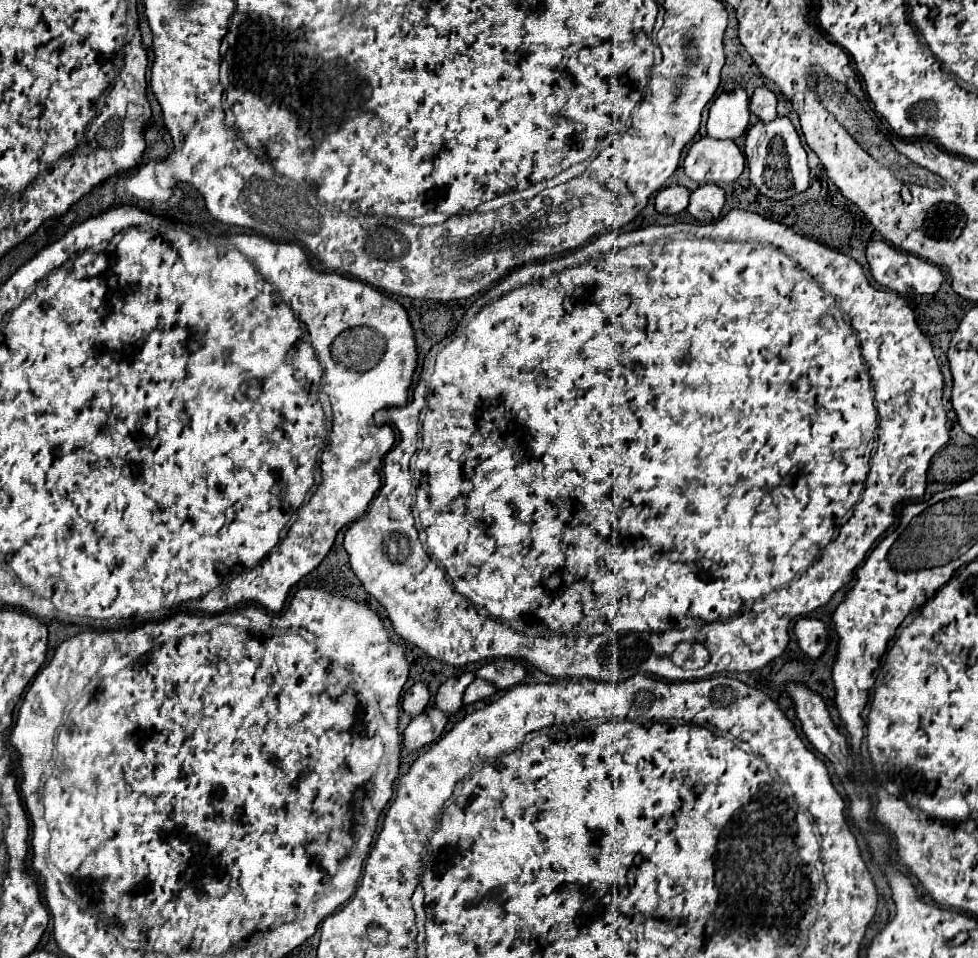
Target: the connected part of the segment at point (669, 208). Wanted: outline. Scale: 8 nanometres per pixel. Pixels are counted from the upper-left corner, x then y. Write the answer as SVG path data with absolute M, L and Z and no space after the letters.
M672 185L672 187L664 187L658 195L656 195L656 209L660 213L680 213L682 209L686 209L690 199L690 191L682 185Z

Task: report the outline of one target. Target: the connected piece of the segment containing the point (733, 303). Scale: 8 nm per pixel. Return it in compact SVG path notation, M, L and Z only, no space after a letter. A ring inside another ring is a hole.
M732 209L724 215L724 219L720 221L714 221L714 223L707 223L700 225L692 225L692 223L678 222L670 225L652 225L646 228L635 230L633 232L620 233L617 235L616 231L607 232L589 244L572 251L566 255L552 259L552 261L540 261L538 263L530 263L530 265L524 265L516 271L512 271L510 275L506 275L496 287L492 287L486 295L482 295L474 305L471 305L465 316L466 320L464 324L467 324L462 331L462 335L454 336L449 339L444 339L440 343L433 346L424 358L422 365L422 371L419 376L419 380L425 383L418 383L418 387L414 389L414 401L404 405L404 407L398 407L398 409L392 409L390 411L390 417L392 417L392 423L396 425L396 429L400 431L400 443L388 451L388 455L384 457L384 485L382 489L378 491L378 495L374 497L374 501L370 503L368 511L358 519L354 521L346 535L344 535L344 549L348 551L350 555L350 565L354 569L354 573L358 575L358 579L362 581L364 589L386 609L388 613L388 619L394 627L394 631L408 643L420 647L426 655L442 661L442 663L448 663L448 665L454 665L454 667L462 667L466 663L476 663L476 661L486 661L486 659L496 659L496 657L510 657L510 659L524 659L528 663L532 663L536 669L540 669L542 673L550 675L550 677L556 677L556 679L582 679L582 677L588 677L588 679L596 679L596 681L610 681L610 683L618 683L618 681L624 681L632 675L638 675L638 673L650 673L650 675L656 675L656 677L662 677L662 679L668 679L668 681L688 681L688 679L704 679L704 677L712 677L712 675L720 675L720 673L732 673L732 671L738 671L738 673L744 673L744 671L756 671L756 669L762 669L766 667L772 659L780 657L788 643L790 643L790 623L810 611L814 611L816 607L822 607L826 605L834 593L838 589L842 589L844 585L848 585L852 581L852 575L854 575L854 569L864 561L866 553L870 551L872 543L884 535L892 525L894 525L894 515L896 515L896 507L904 501L920 501L924 497L924 491L926 491L926 475L928 475L928 465L930 465L930 459L934 457L934 453L948 441L948 429L946 429L946 411L942 407L942 373L940 373L940 365L932 353L932 343L930 339L918 329L916 325L916 319L914 319L914 313L912 309L906 305L906 301L894 293L894 291L882 291L882 289L876 289L868 283L864 271L862 271L862 265L858 265L854 259L850 259L848 255L844 253L838 253L818 241L812 241L804 235L798 235L796 231L792 231L790 227L786 227L781 222L775 222L770 219L762 217L762 215L756 215L756 213L748 213L748 211L740 211L740 209ZM419 536L428 536L428 549L432 551L434 559L444 565L454 589L450 587L450 583L446 581L446 575L444 575L444 569L434 561L430 559L430 555L424 551L422 543L420 543ZM468 597L474 605L478 607L484 607L490 615L486 613L480 613L472 603L468 603ZM510 625L516 625L516 627L524 627L528 631L536 631L536 635L540 637L534 637L526 631L520 631L520 629L514 629ZM690 625L706 625L706 635L708 635L708 651L712 655L710 663L698 671L684 671L682 667L674 665L670 661L670 655L674 651L674 647L684 641L684 639L694 639L696 635L696 627L690 627Z

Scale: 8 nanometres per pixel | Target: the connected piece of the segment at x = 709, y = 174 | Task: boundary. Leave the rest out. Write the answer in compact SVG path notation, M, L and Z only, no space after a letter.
M702 137L684 159L684 173L700 183L732 183L744 171L744 155L734 141Z

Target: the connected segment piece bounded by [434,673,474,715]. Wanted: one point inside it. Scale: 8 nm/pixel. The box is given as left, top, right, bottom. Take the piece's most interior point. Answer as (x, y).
(449, 697)

